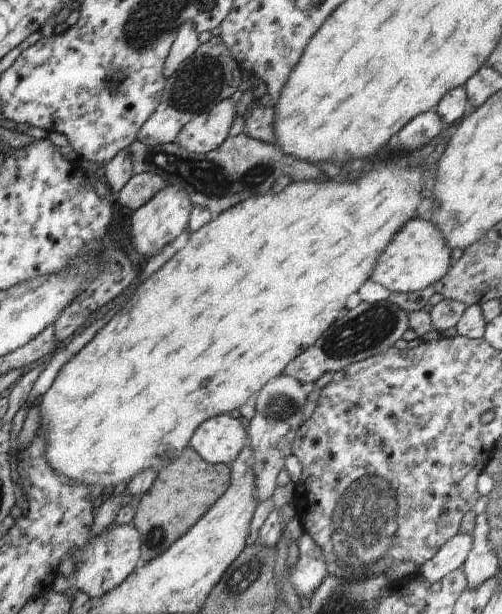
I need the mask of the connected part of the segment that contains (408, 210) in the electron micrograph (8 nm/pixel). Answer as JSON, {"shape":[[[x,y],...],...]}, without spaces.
{"shape":[[[407,156],[394,157],[370,172],[362,173],[355,181],[342,177],[322,178],[323,181],[292,181],[283,191],[275,194],[254,195],[237,205],[214,215],[209,223],[191,233],[187,245],[178,250],[157,272],[144,279],[137,291],[128,299],[120,311],[89,341],[77,354],[62,366],[52,386],[38,399],[41,411],[41,429],[45,431],[45,457],[53,471],[67,479],[83,485],[115,487],[123,481],[131,481],[143,469],[162,470],[170,466],[182,451],[189,446],[192,433],[208,419],[227,415],[251,402],[266,383],[283,374],[285,367],[305,349],[314,343],[335,323],[346,309],[347,299],[353,293],[361,292],[365,282],[371,280],[375,263],[397,231],[405,223],[418,217],[417,210],[424,199],[422,189],[432,188],[435,179],[435,165],[421,161],[417,166],[406,165]]]}

